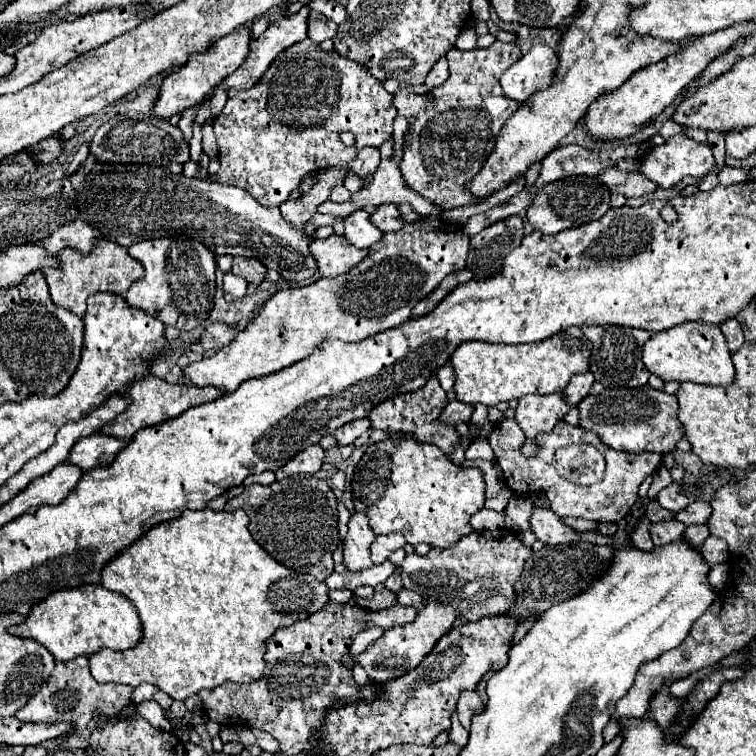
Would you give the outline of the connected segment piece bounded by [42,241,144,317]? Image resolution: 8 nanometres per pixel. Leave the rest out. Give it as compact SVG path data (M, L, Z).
M98 241L98 245L94 247L92 253L88 255L80 255L74 249L66 249L60 251L60 261L62 261L62 269L44 269L44 277L48 281L50 287L50 299L52 303L56 303L56 307L64 307L72 313L76 313L78 317L86 315L86 299L94 293L106 291L106 293L114 293L114 295L124 295L130 285L138 279L142 279L144 271L142 265L132 259L126 251L126 247L114 243L114 241Z

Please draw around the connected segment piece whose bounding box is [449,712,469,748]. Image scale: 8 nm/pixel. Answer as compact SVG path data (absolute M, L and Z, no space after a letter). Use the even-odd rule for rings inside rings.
M454 712L451 721L452 725L449 732L449 741L463 748L468 742L469 732L461 726L456 712Z

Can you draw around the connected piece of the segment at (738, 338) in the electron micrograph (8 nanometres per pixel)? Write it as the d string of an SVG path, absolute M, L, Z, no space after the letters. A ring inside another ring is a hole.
M728 319L724 323L720 323L720 331L724 333L726 341L728 341L728 349L734 353L744 345L744 337L742 337L742 329L740 323L736 319Z

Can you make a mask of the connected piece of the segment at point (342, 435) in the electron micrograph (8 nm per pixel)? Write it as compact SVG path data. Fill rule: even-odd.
M356 419L338 427L338 431L334 431L334 439L338 445L350 445L368 429L370 429L370 419Z

